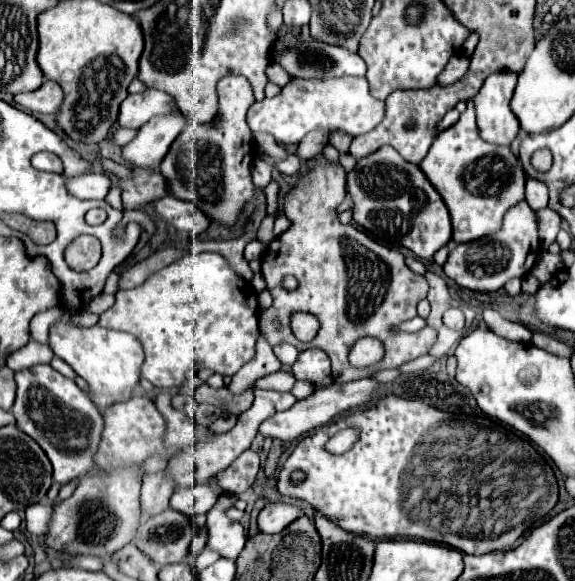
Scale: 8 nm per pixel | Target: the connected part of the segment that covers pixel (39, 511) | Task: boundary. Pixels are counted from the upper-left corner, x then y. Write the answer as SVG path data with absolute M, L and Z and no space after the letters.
M36 503L36 505L28 507L26 509L26 531L36 533L36 535L44 535L50 515L52 515L50 503Z

